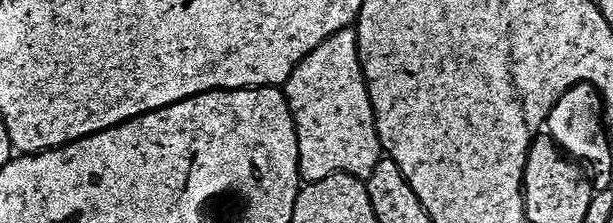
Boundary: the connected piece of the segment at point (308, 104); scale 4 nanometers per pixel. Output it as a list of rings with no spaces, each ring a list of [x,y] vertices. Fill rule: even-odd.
[[[347,27],[328,35],[288,75],[284,86],[286,102],[294,120],[294,130],[298,140],[298,176],[303,182],[319,181],[330,173],[347,173],[363,179],[369,177],[372,167],[376,167],[382,153],[378,142],[378,132],[374,122],[374,112],[370,96],[366,90],[366,80],[358,58],[358,38],[353,28]]]

